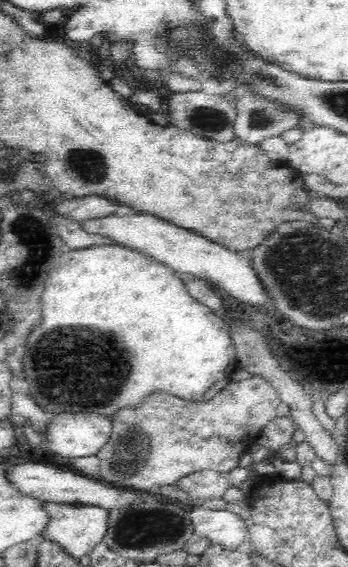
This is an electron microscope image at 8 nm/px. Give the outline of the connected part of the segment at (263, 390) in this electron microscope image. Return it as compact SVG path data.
M260 375L230 381L208 401L182 399L164 391L152 391L140 401L138 407L124 407L112 415L112 433L106 444L95 454L100 462L100 475L108 485L150 489L164 485L176 486L180 477L201 470L228 474L240 467L242 454L257 445L262 429L276 418L280 403L274 388Z

